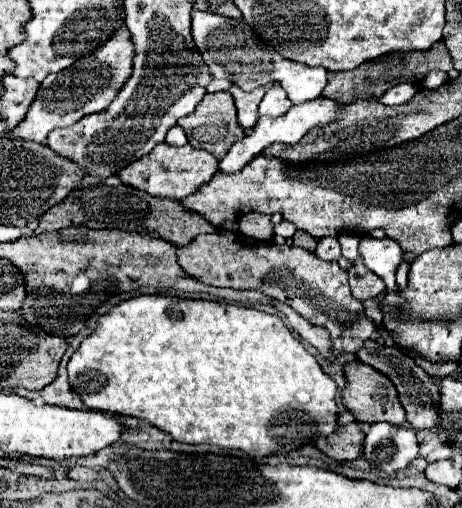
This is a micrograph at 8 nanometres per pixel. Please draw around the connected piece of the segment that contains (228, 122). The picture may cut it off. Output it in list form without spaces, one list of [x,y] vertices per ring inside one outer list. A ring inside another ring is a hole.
[[[217,92],[217,94],[205,94],[203,100],[197,104],[195,112],[191,112],[189,116],[181,118],[177,122],[185,134],[189,144],[193,144],[193,148],[201,148],[201,150],[209,150],[217,160],[225,158],[225,154],[229,152],[229,148],[241,140],[245,136],[243,128],[237,122],[237,110],[233,104],[233,96],[229,92]]]

